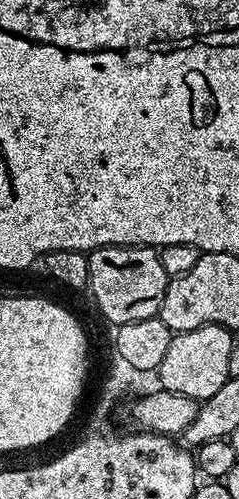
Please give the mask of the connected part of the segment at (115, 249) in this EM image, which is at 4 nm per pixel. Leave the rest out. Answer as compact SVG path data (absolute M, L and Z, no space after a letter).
M102 246L87 254L87 263L89 294L95 297L96 308L111 321L112 327L158 318L169 281L165 268L161 268L158 249L150 246Z

